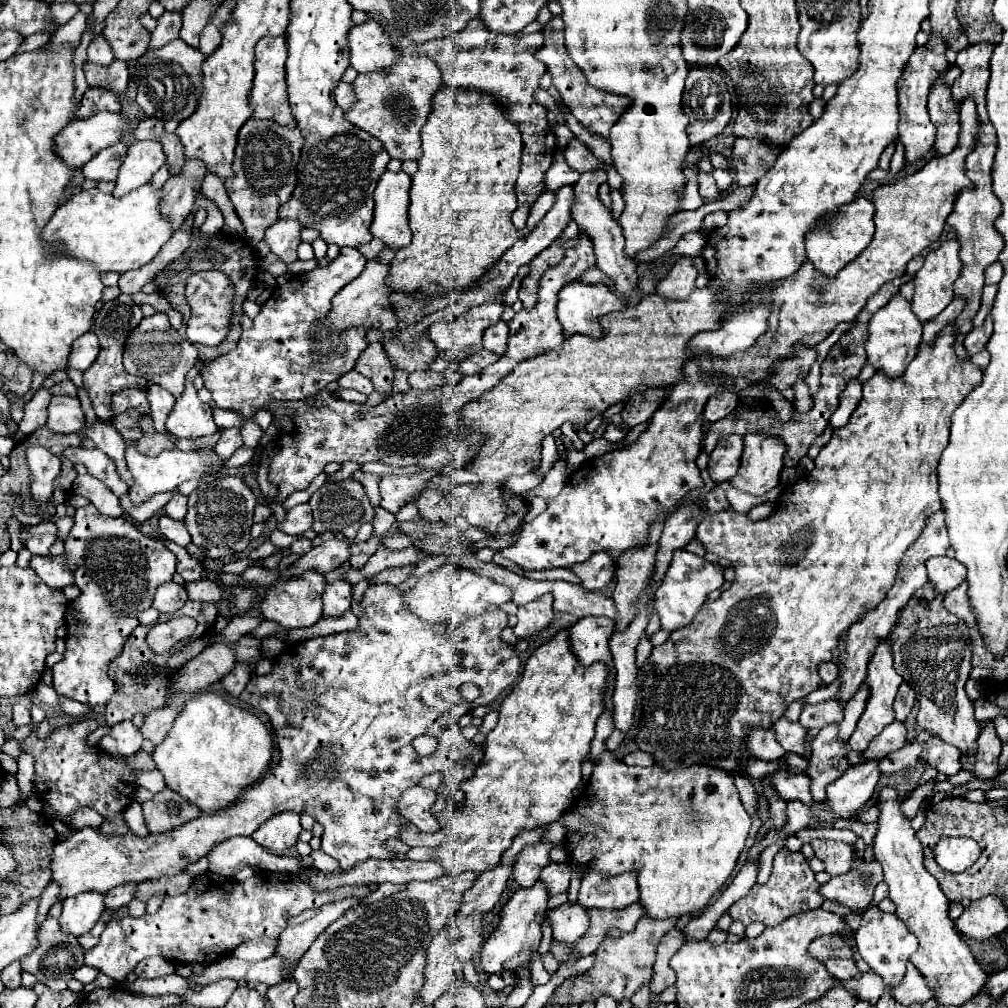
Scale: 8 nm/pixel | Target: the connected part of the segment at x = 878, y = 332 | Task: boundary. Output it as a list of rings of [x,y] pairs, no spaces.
[[[897,294],[893,300],[889,300],[889,304],[879,308],[869,320],[869,338],[865,342],[867,362],[889,378],[903,376],[907,364],[915,358],[919,344],[921,344],[921,322],[913,314],[911,304],[901,294]]]

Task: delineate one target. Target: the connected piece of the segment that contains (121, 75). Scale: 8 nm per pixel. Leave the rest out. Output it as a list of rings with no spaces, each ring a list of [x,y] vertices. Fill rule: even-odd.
[[[113,60],[109,66],[99,66],[99,64],[87,62],[83,66],[83,70],[85,70],[89,86],[105,88],[105,90],[111,90],[117,94],[127,90],[127,62],[123,62],[123,60]]]

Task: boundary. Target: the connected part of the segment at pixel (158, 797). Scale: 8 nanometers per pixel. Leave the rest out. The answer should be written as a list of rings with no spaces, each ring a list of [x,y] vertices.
[[[165,788],[163,792],[155,794],[153,800],[143,802],[143,816],[149,832],[161,834],[195,820],[199,816],[199,808],[193,808],[193,804]]]

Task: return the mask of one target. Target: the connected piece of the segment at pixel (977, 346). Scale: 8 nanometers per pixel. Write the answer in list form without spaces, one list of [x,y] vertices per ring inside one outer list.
[[[991,318],[985,320],[985,324],[981,328],[973,328],[969,332],[969,336],[965,338],[965,348],[969,354],[977,354],[981,350],[985,350],[985,344],[989,342],[993,330],[991,330]]]

